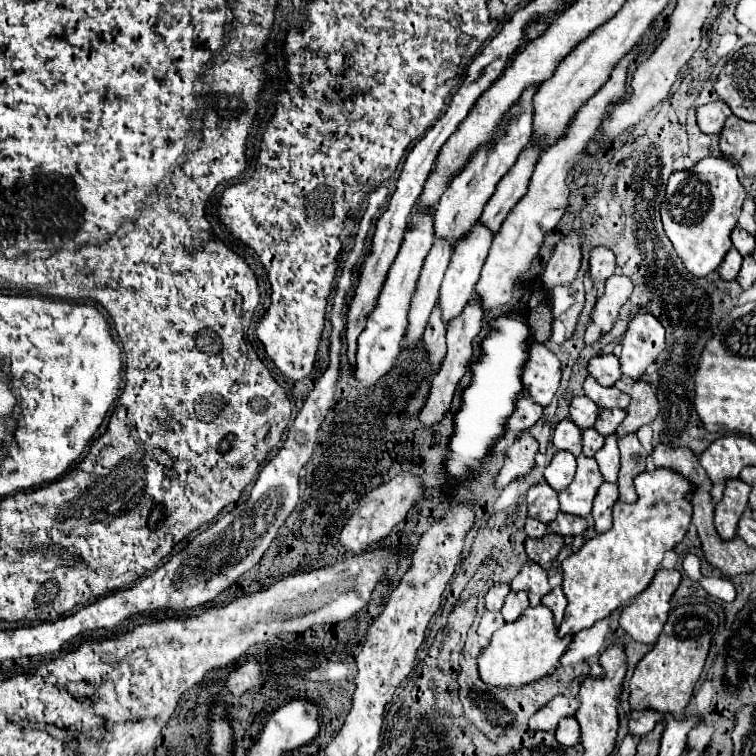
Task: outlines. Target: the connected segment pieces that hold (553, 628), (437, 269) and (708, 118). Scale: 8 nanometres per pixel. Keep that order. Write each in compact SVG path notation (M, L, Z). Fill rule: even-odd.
M546 606L526 608L524 614L512 622L504 624L490 640L490 646L478 658L480 678L492 686L524 686L540 680L542 676L554 672L560 658L568 650L572 634L560 638L554 614Z
M436 238L430 254L424 260L416 292L412 296L410 312L408 312L408 330L406 330L406 346L414 348L414 344L424 334L428 316L438 302L438 288L442 282L442 276L446 272L446 266L450 262L452 244L446 238Z
M710 102L702 108L698 108L698 126L704 134L720 134L724 128L724 122L728 120L728 116L732 114L732 110L722 102Z

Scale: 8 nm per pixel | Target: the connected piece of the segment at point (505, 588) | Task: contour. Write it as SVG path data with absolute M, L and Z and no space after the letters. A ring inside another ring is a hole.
M498 584L492 586L486 594L486 608L488 610L500 610L504 606L504 598L510 594L510 586L508 584Z

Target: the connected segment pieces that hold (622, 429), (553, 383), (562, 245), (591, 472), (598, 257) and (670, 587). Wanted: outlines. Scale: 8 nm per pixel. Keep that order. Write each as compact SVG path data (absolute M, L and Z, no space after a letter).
M620 380L614 386L632 396L632 402L626 410L628 416L618 426L616 436L626 436L630 432L638 432L638 428L644 424L652 424L652 420L660 412L660 402L658 402L654 390L650 388L650 384L644 380L636 380L636 382L622 382Z
M532 342L530 358L524 366L522 382L530 396L540 404L548 406L560 386L560 360L554 352L550 352L544 344Z
M572 230L566 238L562 238L554 252L552 258L546 264L546 270L542 274L542 286L546 290L552 290L560 284L568 284L574 280L578 268L580 268L580 230Z
M578 456L578 470L572 484L560 492L560 510L574 516L588 516L596 490L604 482L594 458Z
M594 248L590 252L590 278L592 282L604 284L614 274L614 254L608 248Z
M660 568L650 586L632 600L620 616L626 634L646 646L654 646L670 612L670 598L680 584L678 570Z

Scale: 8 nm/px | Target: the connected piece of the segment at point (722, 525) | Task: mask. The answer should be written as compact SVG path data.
M730 480L726 484L724 498L716 504L716 516L714 516L716 530L724 540L736 536L738 522L744 510L748 508L748 494L750 494L750 486L744 484L742 480Z

